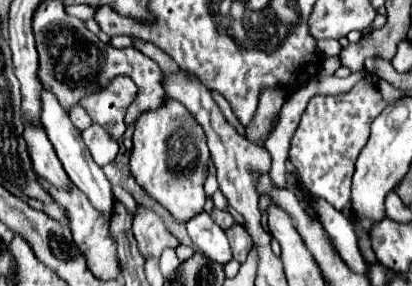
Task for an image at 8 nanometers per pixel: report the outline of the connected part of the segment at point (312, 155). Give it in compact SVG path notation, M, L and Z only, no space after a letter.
M362 77L346 93L312 97L292 137L290 161L298 169L304 185L314 195L326 199L338 211L344 211L350 203L350 181L352 181L356 157L360 155L362 147L370 137L372 121L384 111L384 107L386 101L382 99L378 87L372 85L366 77Z

